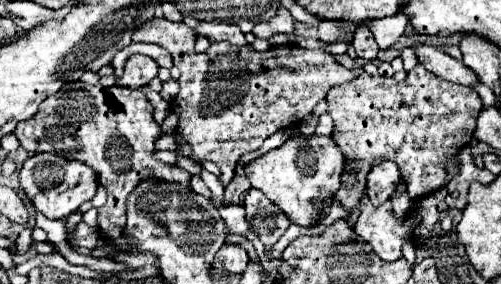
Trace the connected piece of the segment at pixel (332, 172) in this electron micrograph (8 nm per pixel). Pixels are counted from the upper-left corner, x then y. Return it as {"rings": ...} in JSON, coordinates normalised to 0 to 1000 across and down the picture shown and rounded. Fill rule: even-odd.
{"rings":[[[637,472],[577,486],[565,514],[537,528],[489,585],[501,655],[557,718],[581,782],[597,796],[621,796],[637,768],[637,739],[625,725],[625,711],[637,711],[637,732],[653,739],[665,676],[681,655],[681,606],[685,542],[657,479]]]}

